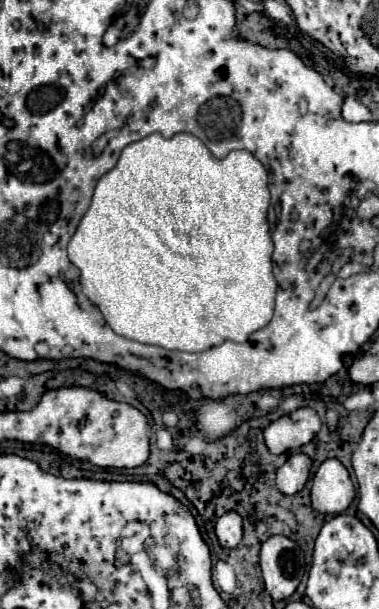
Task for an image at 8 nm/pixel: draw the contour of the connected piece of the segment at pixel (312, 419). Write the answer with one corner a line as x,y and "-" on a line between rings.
302,407
270,423
264,429
264,441
268,449
276,455
296,451
302,445
310,443
314,435
320,431
320,427
322,427
322,421
318,413
310,407

